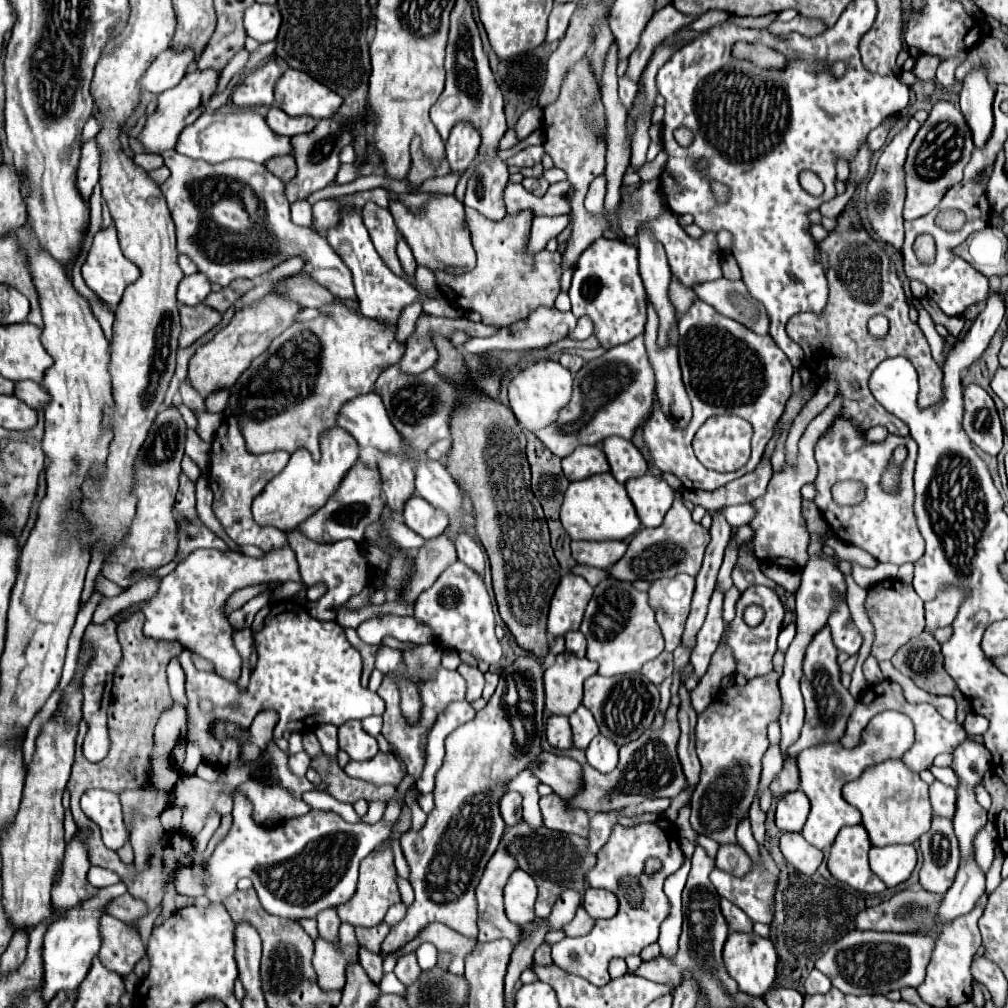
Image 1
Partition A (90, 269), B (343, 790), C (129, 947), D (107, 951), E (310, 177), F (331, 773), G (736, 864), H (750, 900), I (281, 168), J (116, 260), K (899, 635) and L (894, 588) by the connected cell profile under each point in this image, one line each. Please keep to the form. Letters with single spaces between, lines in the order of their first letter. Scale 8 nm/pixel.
A J
B F
C D
E
G
H
I
K L

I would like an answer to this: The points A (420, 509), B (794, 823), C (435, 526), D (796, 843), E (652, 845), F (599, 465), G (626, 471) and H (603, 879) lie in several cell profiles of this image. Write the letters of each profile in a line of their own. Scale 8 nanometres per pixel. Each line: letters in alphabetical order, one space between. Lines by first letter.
A C
B
D
E H
F
G

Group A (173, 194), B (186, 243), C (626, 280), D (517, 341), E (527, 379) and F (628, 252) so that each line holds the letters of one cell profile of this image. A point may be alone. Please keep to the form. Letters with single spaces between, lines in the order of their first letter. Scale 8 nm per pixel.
A B
C F
D
E

